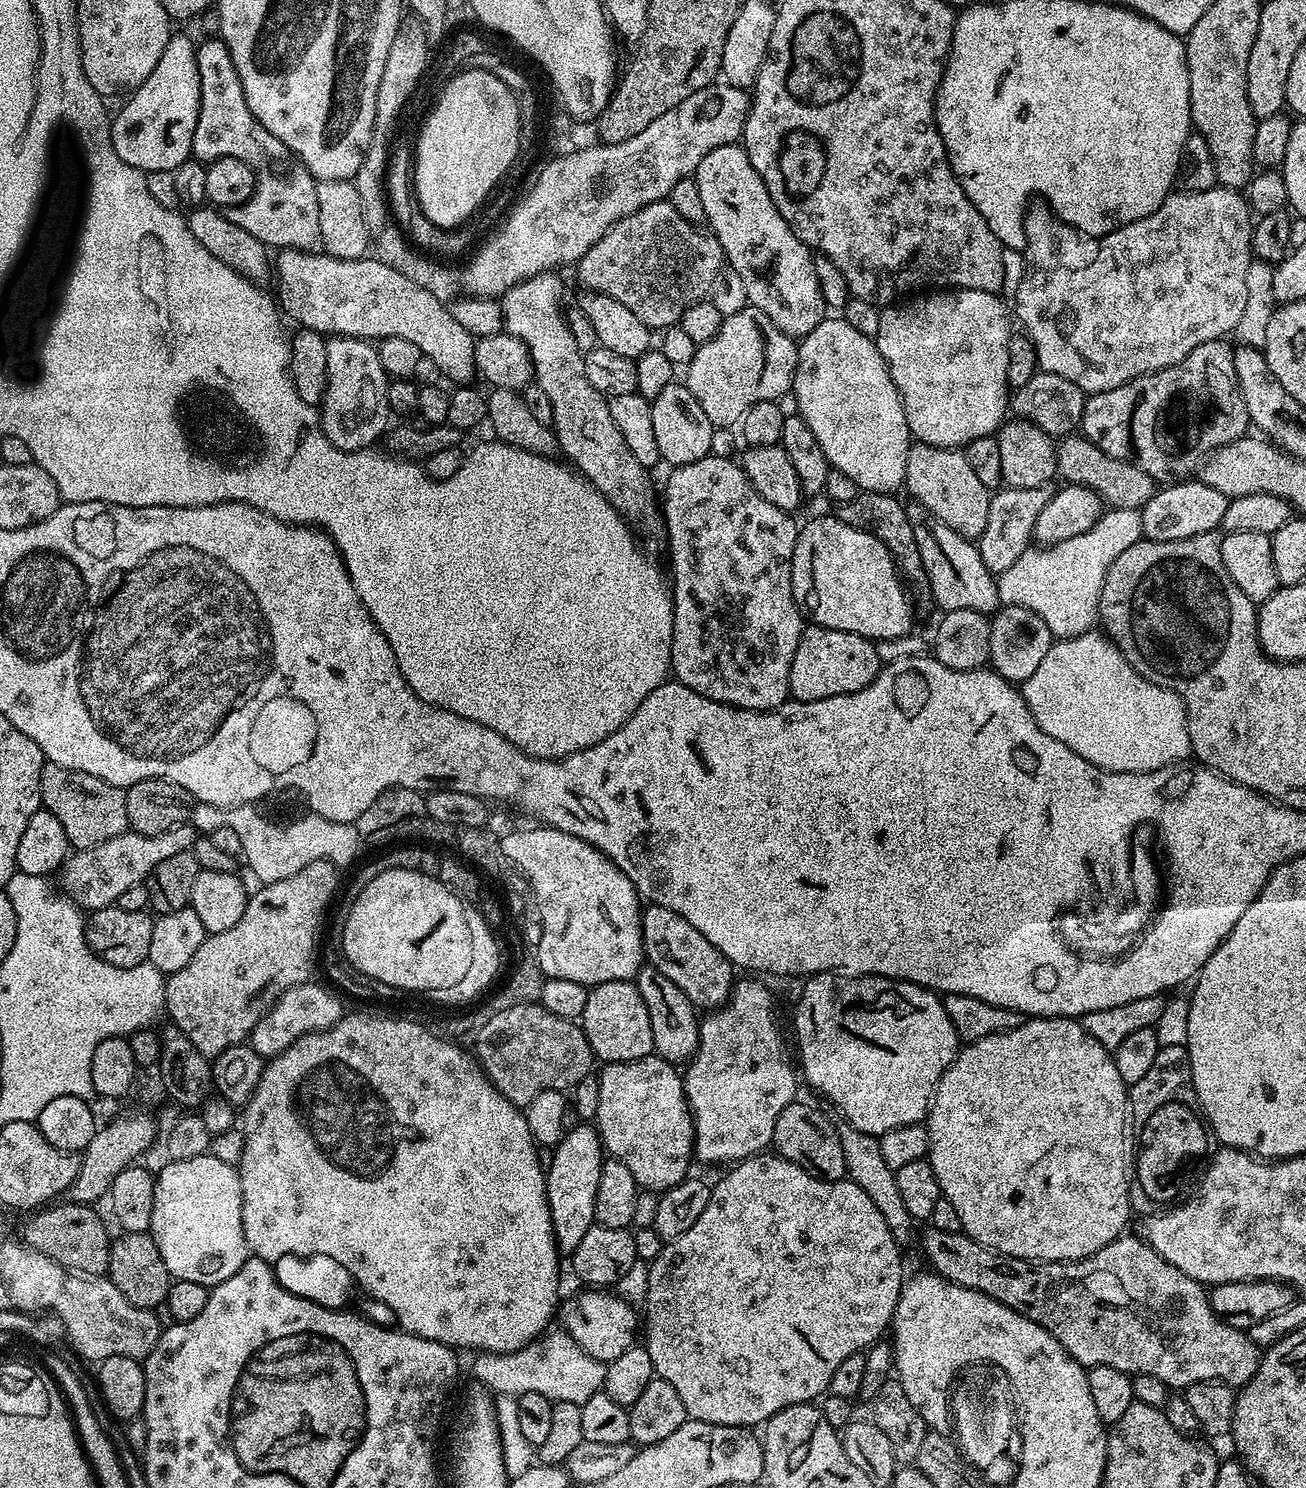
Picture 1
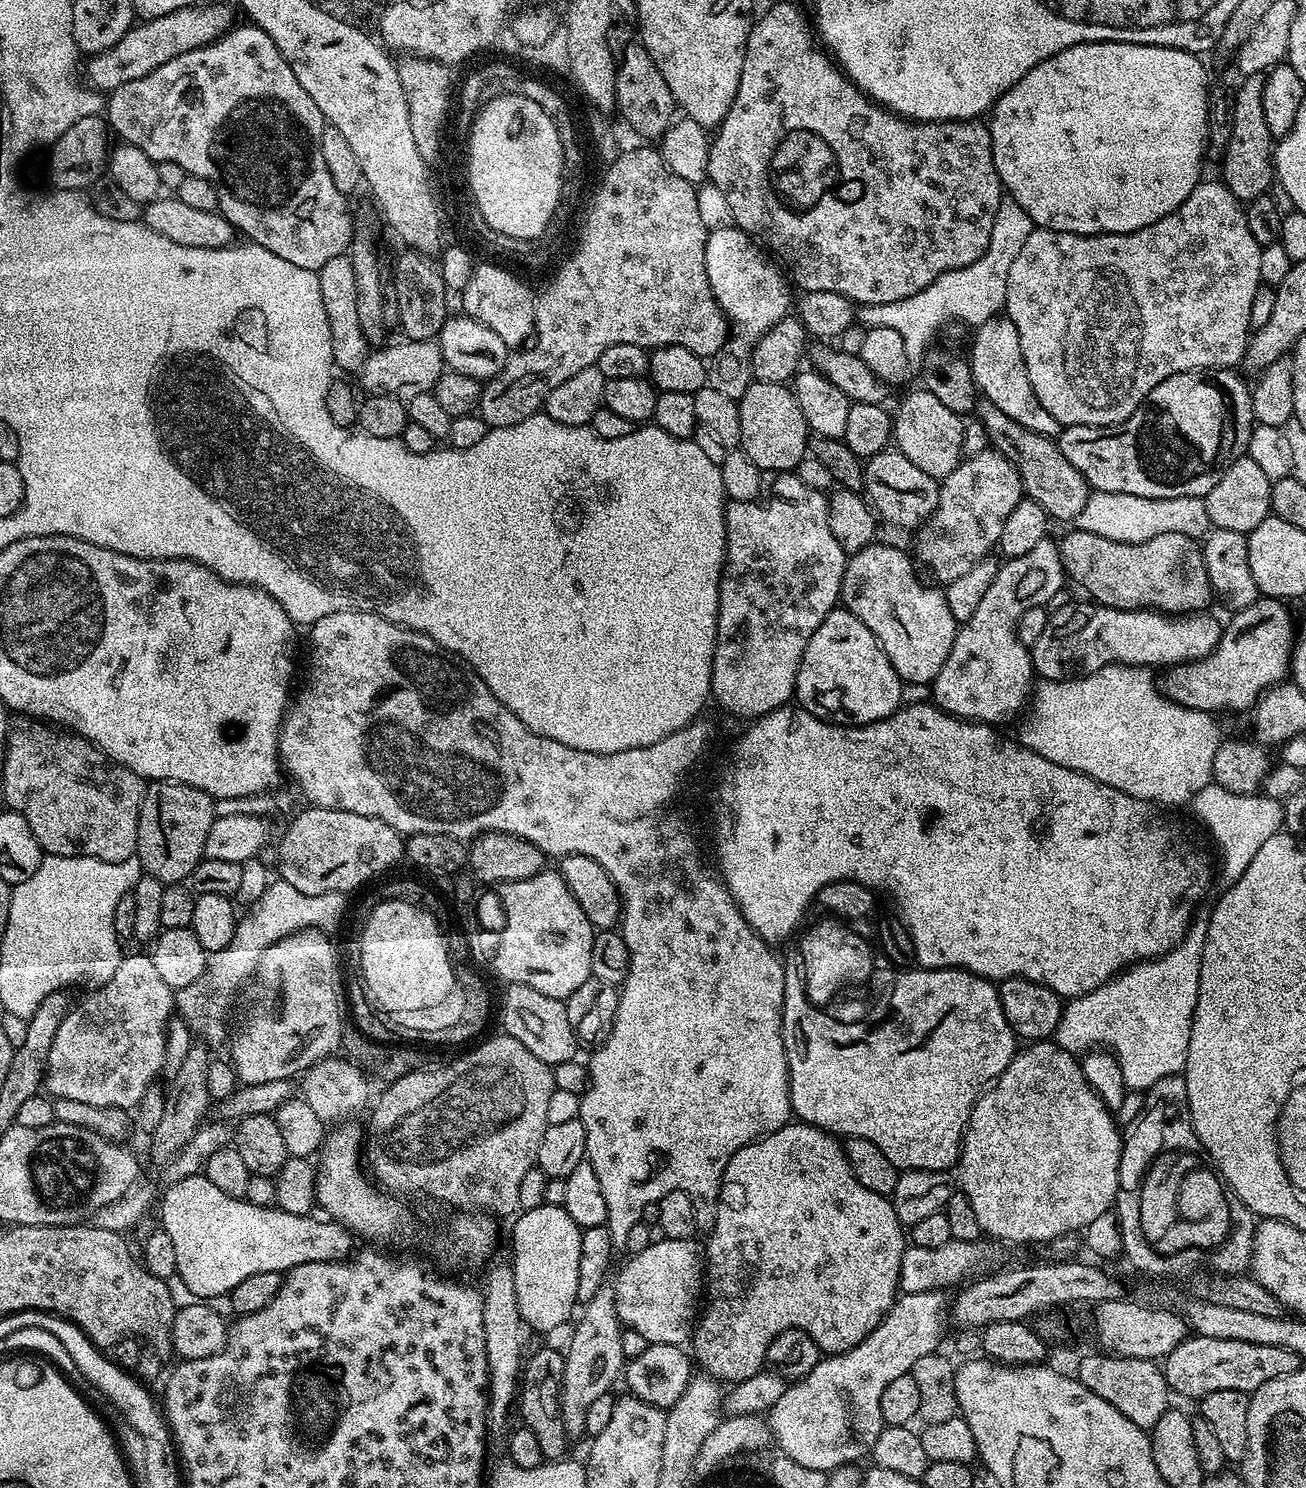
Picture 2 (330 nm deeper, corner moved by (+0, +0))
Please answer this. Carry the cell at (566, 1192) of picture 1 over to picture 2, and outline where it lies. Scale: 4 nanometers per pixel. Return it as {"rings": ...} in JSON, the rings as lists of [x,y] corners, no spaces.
{"rings":[[[540,1204],[534,1209],[521,1211],[512,1222],[510,1263],[514,1274],[514,1294],[518,1294],[518,1310],[531,1331],[533,1328],[536,1332],[552,1332],[568,1319],[571,1321],[578,1308],[576,1295],[578,1258],[582,1258],[582,1230],[574,1218],[566,1214],[563,1204]]]}

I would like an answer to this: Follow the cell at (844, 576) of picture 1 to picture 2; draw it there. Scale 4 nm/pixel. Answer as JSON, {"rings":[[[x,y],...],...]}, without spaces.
{"rings":[[[870,543],[847,557],[839,603],[847,608],[850,614],[854,614],[858,622],[865,624],[866,630],[870,630],[874,638],[878,638],[878,642],[884,647],[886,658],[890,658],[890,666],[894,666],[894,670],[904,684],[931,685],[954,646],[958,622],[954,614],[950,614],[950,606],[946,602],[943,591],[931,583],[923,584],[916,577],[917,565],[913,557],[909,553],[908,557],[902,549],[895,548],[892,544],[880,543]]]}

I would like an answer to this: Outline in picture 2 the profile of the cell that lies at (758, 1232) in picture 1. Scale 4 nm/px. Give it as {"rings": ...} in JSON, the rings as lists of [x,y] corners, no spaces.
{"rings":[[[789,1122],[777,1132],[762,1136],[759,1140],[750,1142],[736,1151],[734,1158],[730,1158],[722,1174],[714,1226],[711,1232],[707,1233],[706,1240],[708,1240],[708,1248],[706,1244],[706,1303],[696,1321],[690,1341],[690,1352],[695,1363],[699,1367],[700,1364],[704,1367],[701,1369],[705,1373],[724,1382],[746,1380],[752,1375],[759,1374],[765,1367],[764,1355],[770,1342],[774,1342],[774,1338],[778,1338],[782,1330],[791,1328],[802,1330],[815,1344],[820,1345],[820,1351],[824,1354],[849,1352],[851,1348],[858,1346],[858,1342],[862,1342],[862,1338],[866,1338],[882,1323],[884,1316],[898,1299],[900,1267],[906,1247],[905,1225],[901,1224],[898,1214],[894,1214],[894,1206],[889,1197],[874,1194],[874,1190],[866,1190],[866,1186],[862,1186],[858,1178],[854,1178],[841,1141],[833,1133],[824,1132],[812,1124]]]}

